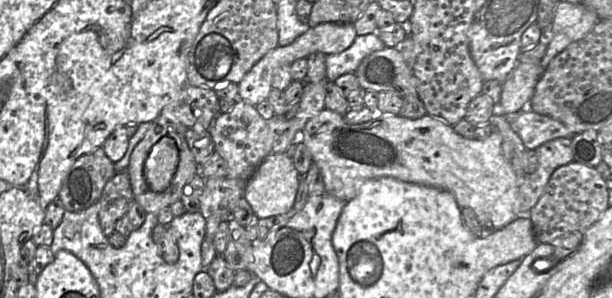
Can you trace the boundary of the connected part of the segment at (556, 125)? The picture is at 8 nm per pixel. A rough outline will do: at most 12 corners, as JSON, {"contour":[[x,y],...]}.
{"contour":[[530,108],[505,116],[528,150],[575,135]]}

